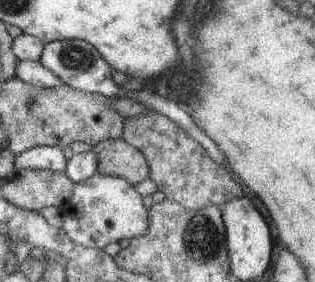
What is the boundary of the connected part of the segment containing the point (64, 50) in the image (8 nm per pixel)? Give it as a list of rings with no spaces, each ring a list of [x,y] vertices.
[[[59,39],[45,43],[39,62],[47,70],[51,70],[61,82],[69,85],[73,89],[81,90],[91,94],[101,94],[101,96],[115,98],[115,96],[128,96],[128,91],[121,88],[113,81],[113,66],[105,62],[101,53],[81,39]]]

